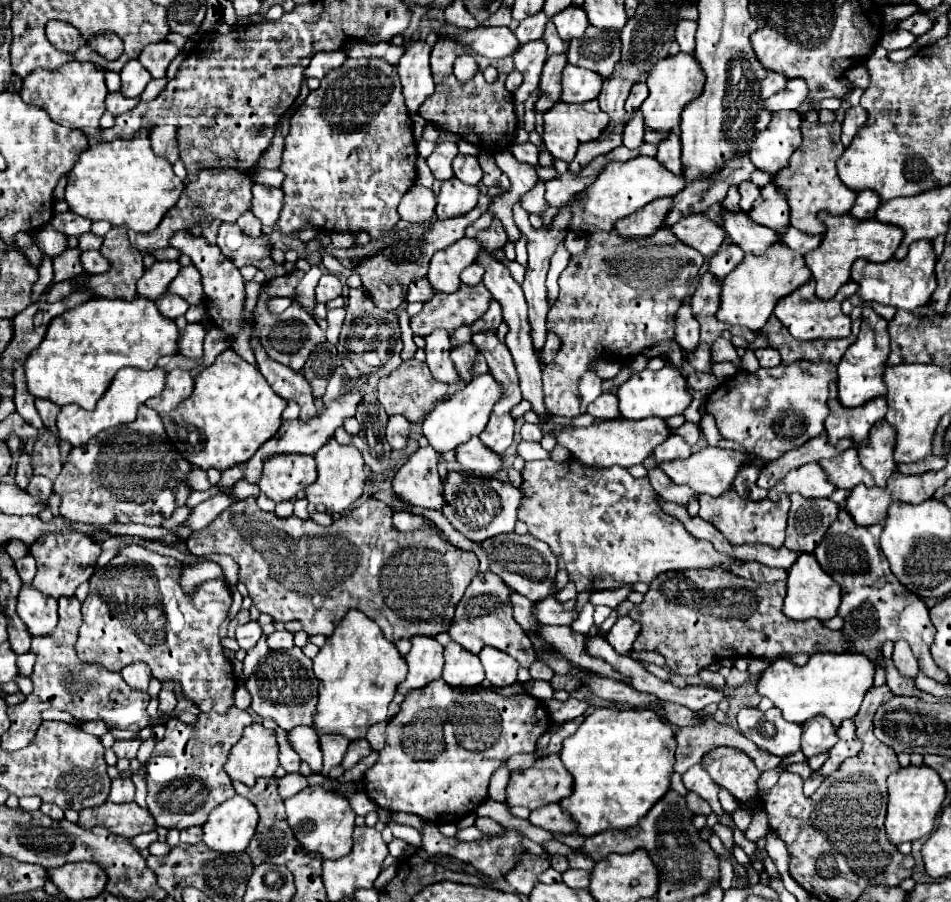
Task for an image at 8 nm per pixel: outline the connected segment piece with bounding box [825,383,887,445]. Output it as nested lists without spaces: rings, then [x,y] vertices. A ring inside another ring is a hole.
[[[837,383],[829,385],[829,417],[825,419],[825,431],[831,445],[837,445],[839,439],[853,439],[855,445],[867,441],[869,429],[881,421],[887,413],[887,399],[875,397],[861,407],[843,407],[837,397]]]

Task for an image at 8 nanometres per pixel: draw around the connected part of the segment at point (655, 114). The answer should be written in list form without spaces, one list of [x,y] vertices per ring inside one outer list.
[[[677,53],[677,55],[665,57],[665,59],[659,59],[653,65],[653,69],[649,71],[649,77],[645,81],[647,87],[649,87],[649,97],[641,105],[641,113],[645,117],[645,125],[653,127],[657,131],[675,129],[679,125],[679,117],[681,117],[681,111],[683,111],[683,105],[687,105],[689,101],[699,97],[699,93],[703,91],[703,81],[705,81],[705,73],[697,65],[695,55]]]

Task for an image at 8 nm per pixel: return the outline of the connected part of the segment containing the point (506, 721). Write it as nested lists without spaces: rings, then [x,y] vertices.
[[[443,679],[405,695],[399,713],[387,723],[385,747],[373,767],[363,775],[363,789],[371,801],[389,813],[413,813],[427,823],[457,823],[459,817],[473,813],[485,799],[491,775],[515,753],[533,753],[537,739],[551,727],[549,713],[531,695],[503,697],[491,689],[459,691]]]

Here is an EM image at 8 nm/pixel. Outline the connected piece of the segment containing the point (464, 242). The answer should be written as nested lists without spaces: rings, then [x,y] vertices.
[[[463,237],[453,245],[449,245],[447,249],[441,249],[439,253],[435,253],[429,265],[429,275],[427,275],[429,283],[443,293],[457,291],[461,285],[461,279],[459,279],[461,271],[477,261],[479,249],[481,249],[479,239]]]

